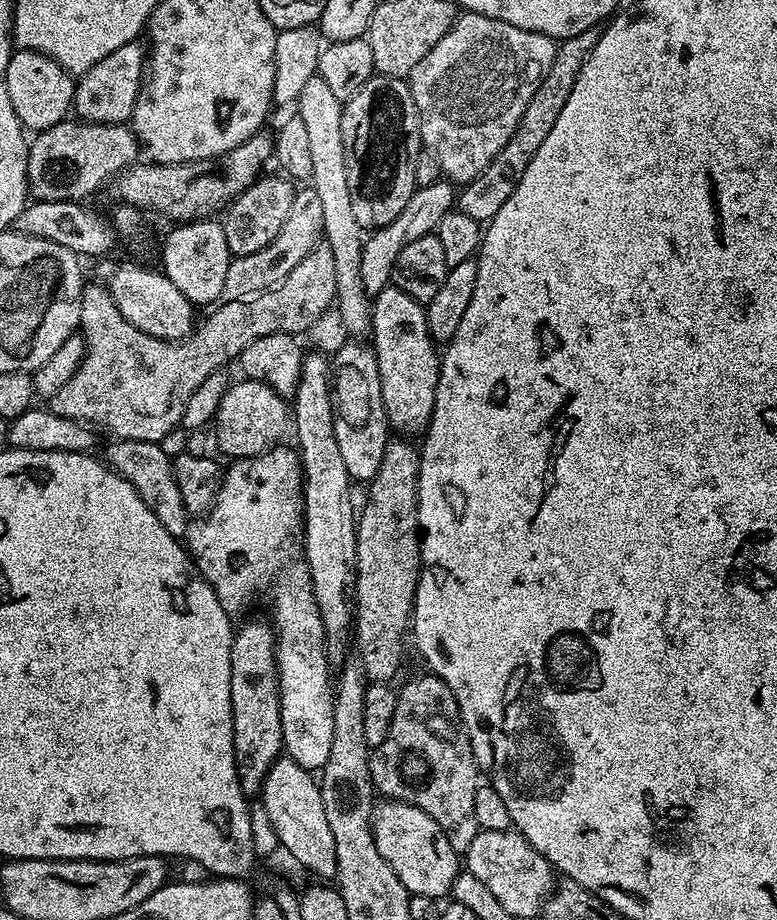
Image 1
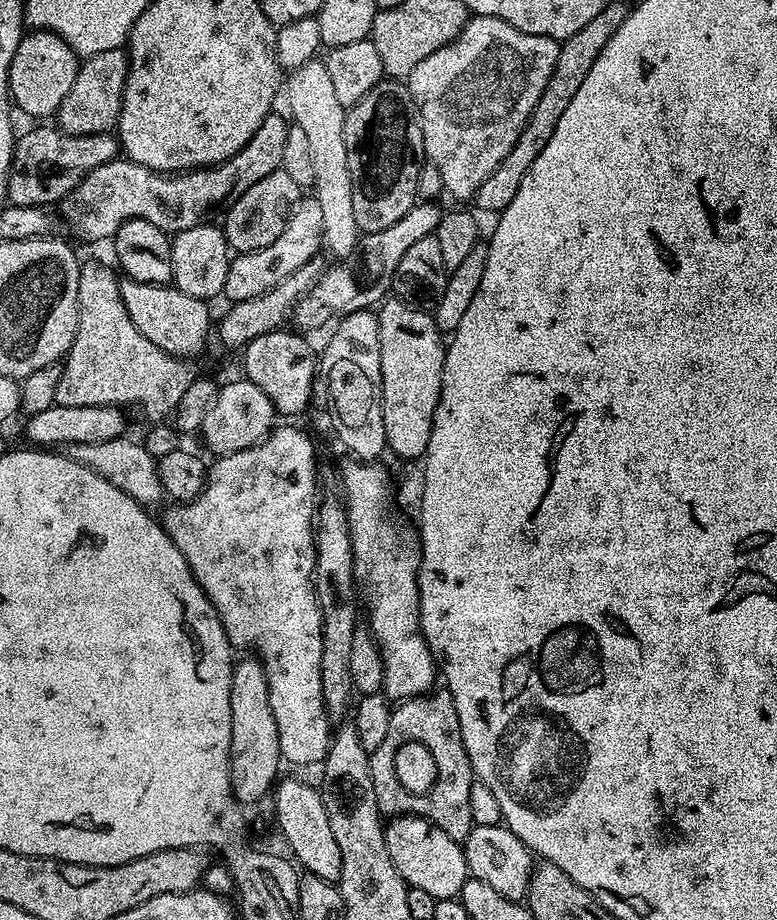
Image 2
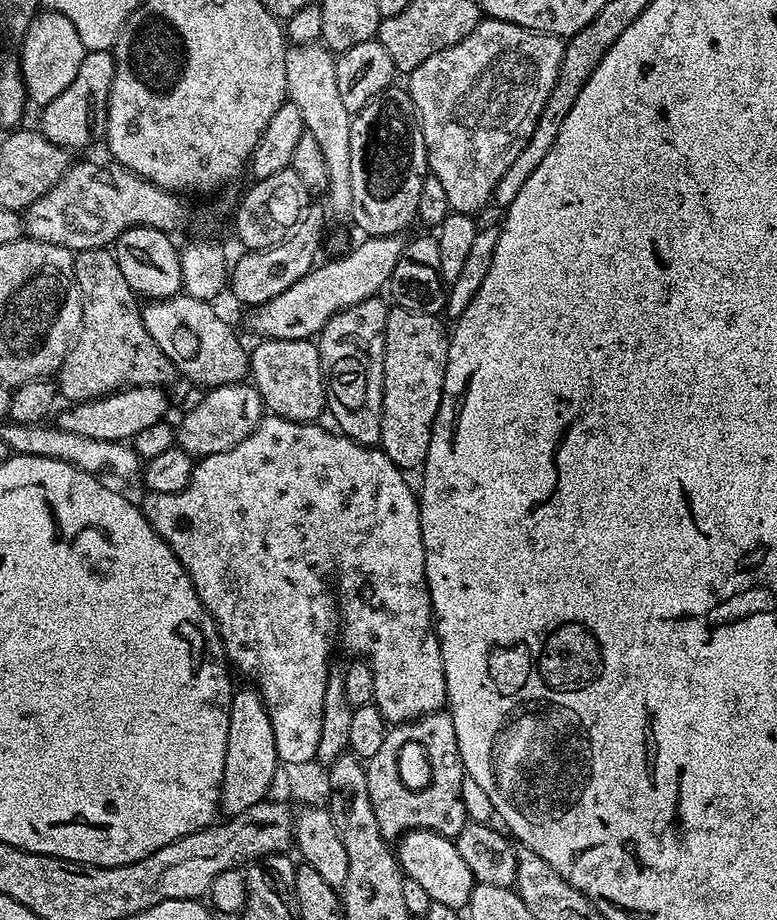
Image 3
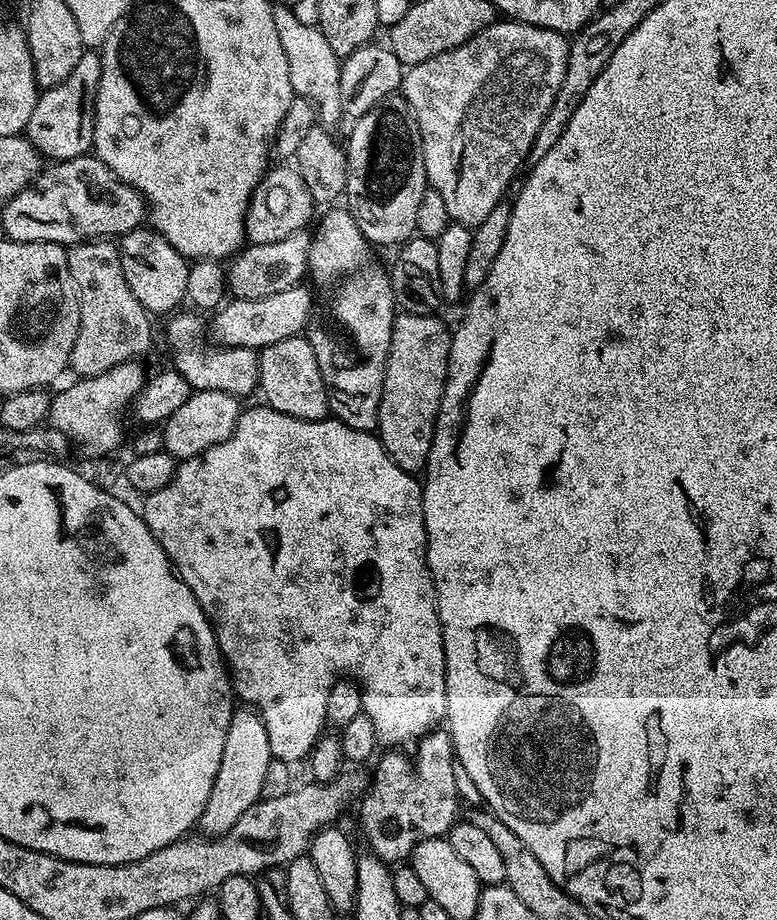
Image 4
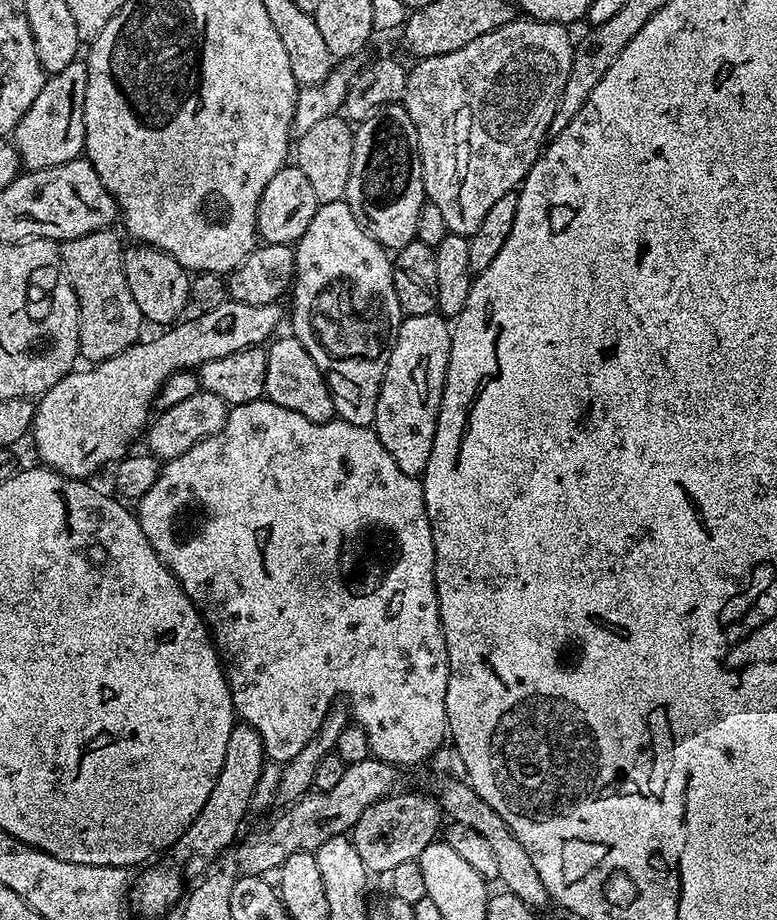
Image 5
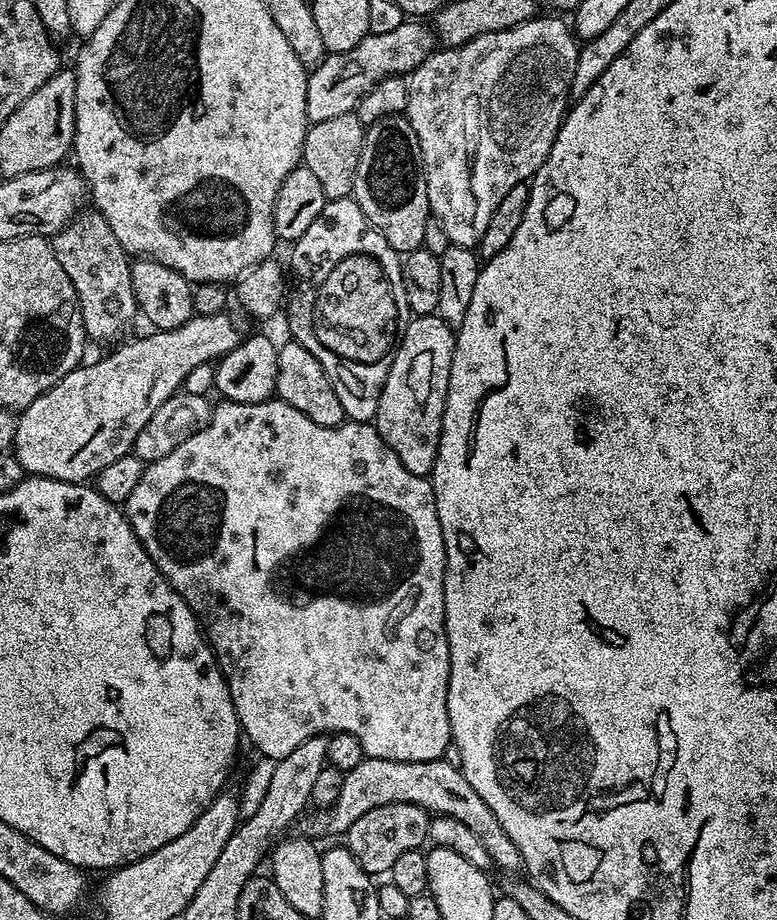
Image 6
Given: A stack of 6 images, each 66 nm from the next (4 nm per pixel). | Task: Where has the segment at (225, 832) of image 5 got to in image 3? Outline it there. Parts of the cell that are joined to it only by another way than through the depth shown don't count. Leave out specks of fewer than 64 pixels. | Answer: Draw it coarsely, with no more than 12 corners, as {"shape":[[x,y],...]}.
{"shape":[[237,687],[220,787],[228,818],[266,799],[280,764],[255,687]]}

